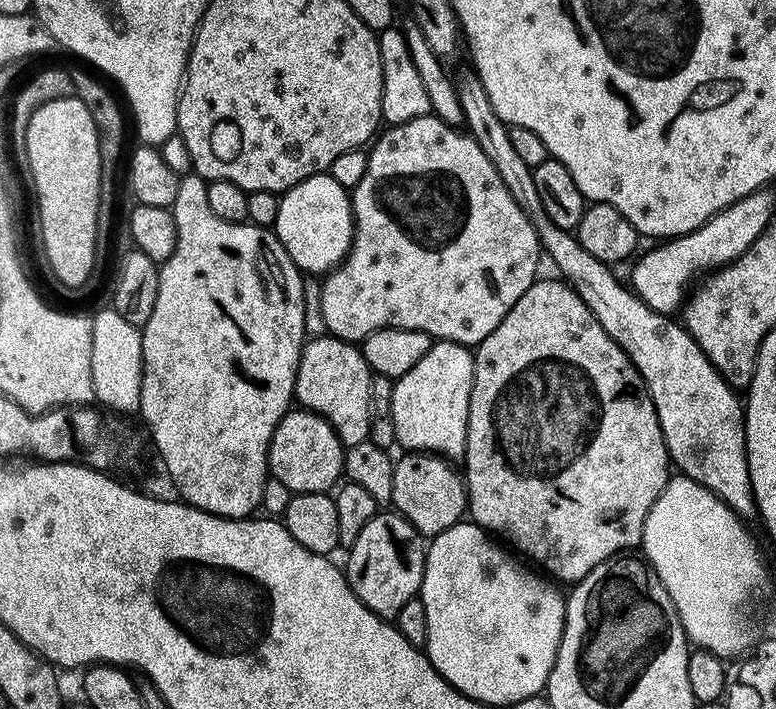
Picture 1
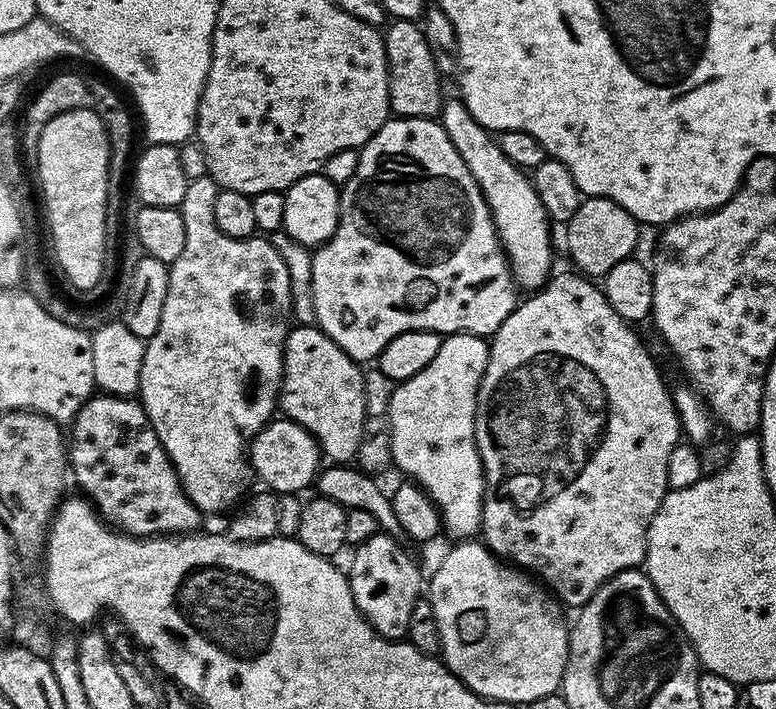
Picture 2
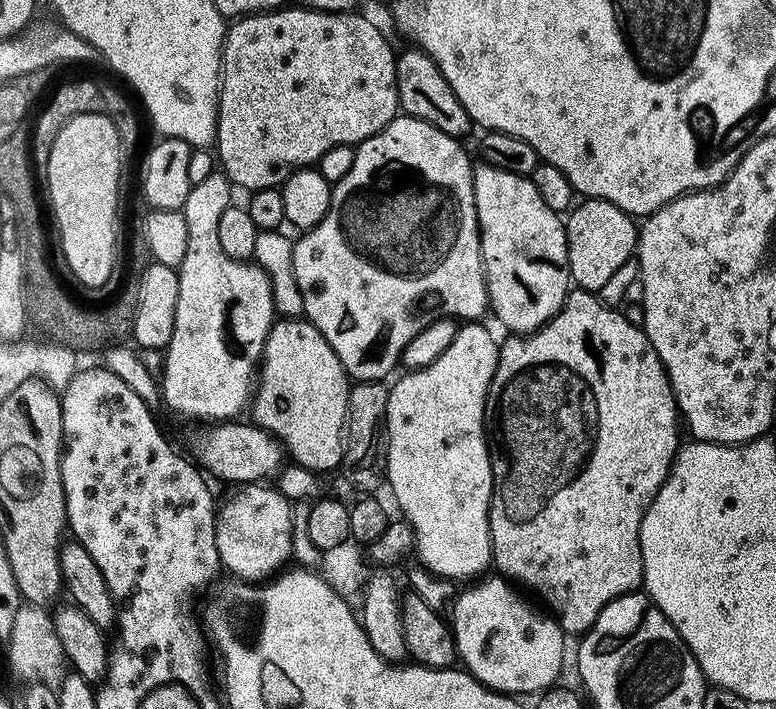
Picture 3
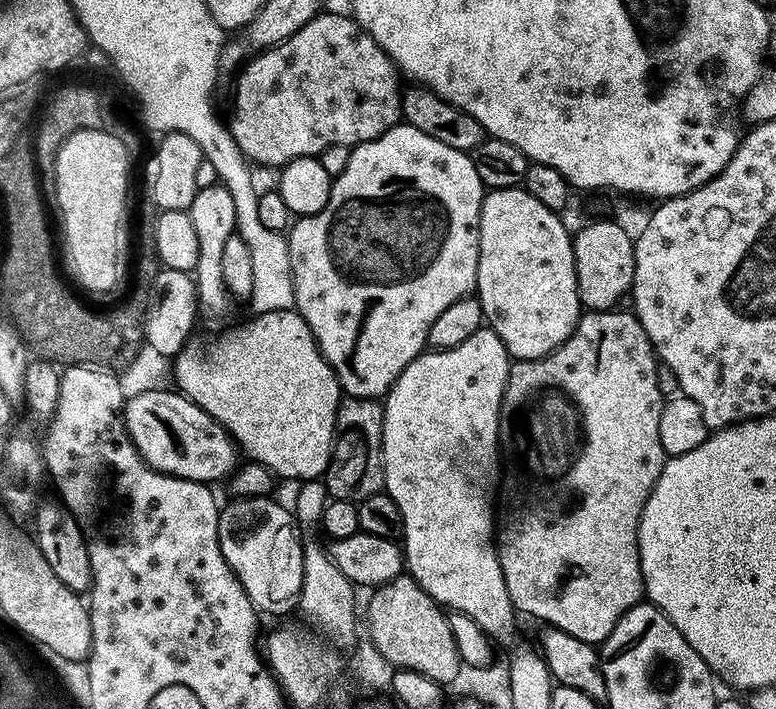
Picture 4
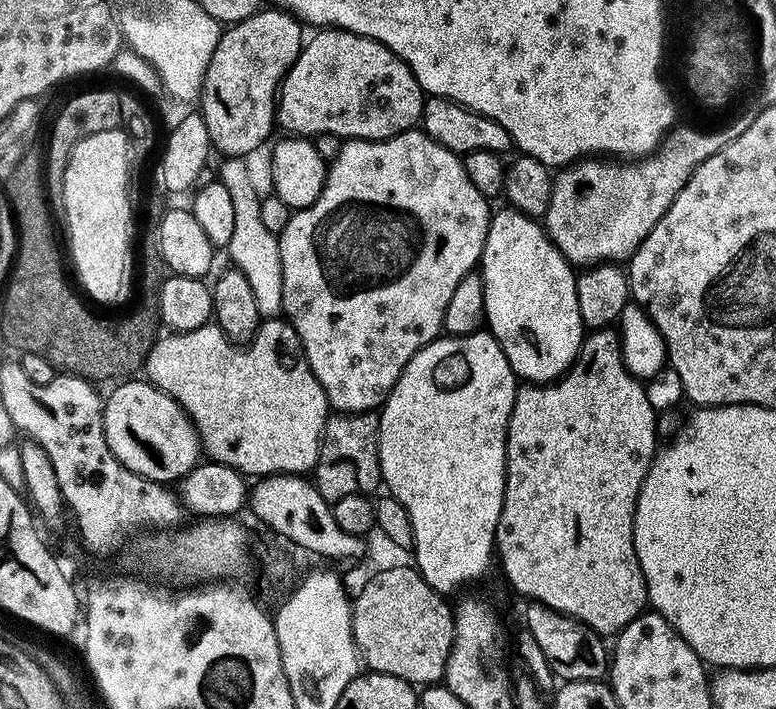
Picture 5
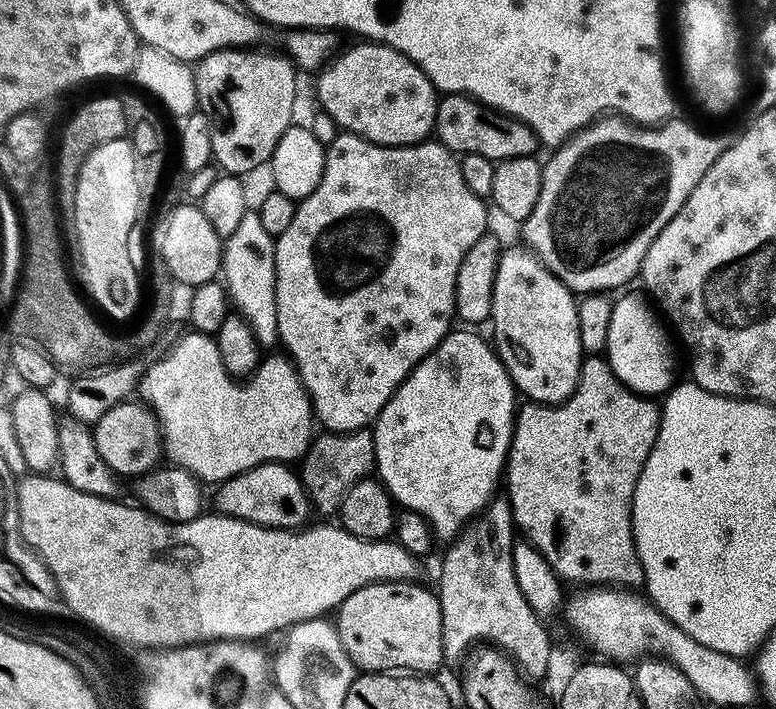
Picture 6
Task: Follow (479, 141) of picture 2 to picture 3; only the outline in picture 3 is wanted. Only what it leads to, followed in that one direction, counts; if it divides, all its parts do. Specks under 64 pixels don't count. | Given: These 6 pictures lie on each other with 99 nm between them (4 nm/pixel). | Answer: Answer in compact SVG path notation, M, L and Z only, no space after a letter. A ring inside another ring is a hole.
M480 162L473 167L472 181L491 313L496 314L509 333L527 335L535 332L560 312L572 286L565 221L542 200L531 177L512 174L493 164Z

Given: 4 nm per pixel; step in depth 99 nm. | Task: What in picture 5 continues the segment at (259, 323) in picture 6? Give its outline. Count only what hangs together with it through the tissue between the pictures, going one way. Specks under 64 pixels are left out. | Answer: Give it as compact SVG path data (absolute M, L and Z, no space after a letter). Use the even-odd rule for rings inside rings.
M224 158L218 164L218 183L230 190L234 201L234 234L230 234L230 242L226 252L231 263L250 282L250 290L254 290L254 298L258 298L258 310L261 317L276 318L281 315L282 302L282 258L280 257L280 242L277 236L270 234L262 223L260 198L249 181L246 162L243 158Z

